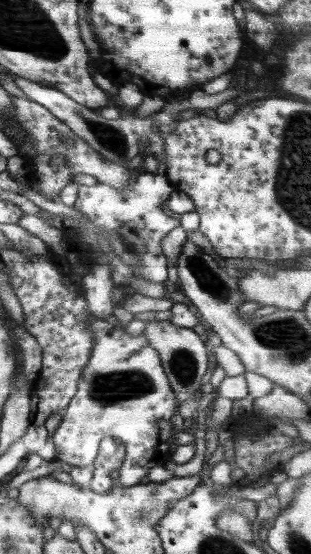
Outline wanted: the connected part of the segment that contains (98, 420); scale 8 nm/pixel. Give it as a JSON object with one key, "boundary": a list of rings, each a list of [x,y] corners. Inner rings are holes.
{"boundary":[[[90,313],[94,347],[88,364],[78,379],[77,392],[66,407],[58,428],[52,435],[56,461],[71,466],[92,466],[105,437],[118,437],[126,443],[126,462],[120,467],[120,485],[140,484],[140,479],[156,465],[165,467],[175,447],[174,411],[178,406],[169,376],[164,372],[157,350],[146,335],[132,336],[123,327],[112,326]]]}

